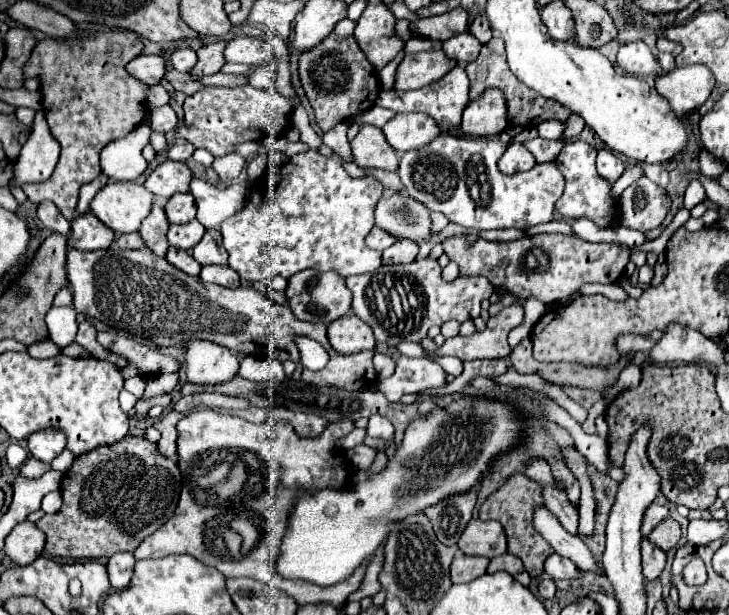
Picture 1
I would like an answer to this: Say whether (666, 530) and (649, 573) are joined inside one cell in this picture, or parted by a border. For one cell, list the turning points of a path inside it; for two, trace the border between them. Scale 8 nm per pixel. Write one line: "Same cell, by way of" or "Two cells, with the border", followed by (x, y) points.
Two cells, with the border (645, 538), (646, 540), (649, 540), (652, 544), (658, 546), (658, 548), (661, 548), (662, 550), (667, 552)

